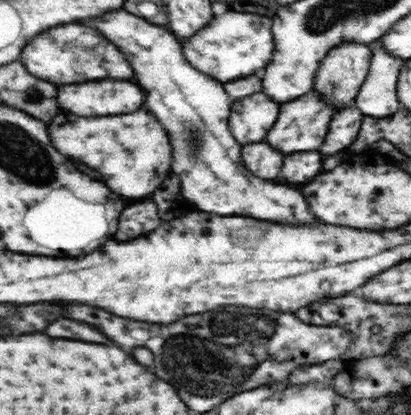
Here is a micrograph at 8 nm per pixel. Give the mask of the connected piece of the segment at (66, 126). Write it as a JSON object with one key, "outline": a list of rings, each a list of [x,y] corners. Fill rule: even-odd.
{"outline":[[[133,112],[125,116],[97,116],[97,118],[81,118],[71,114],[61,114],[53,124],[49,124],[49,132],[53,132],[53,144],[61,148],[61,152],[69,154],[69,158],[89,164],[99,170],[109,186],[121,194],[121,190],[129,194],[129,198],[151,196],[163,180],[171,174],[171,144],[163,124],[149,112]]]}

